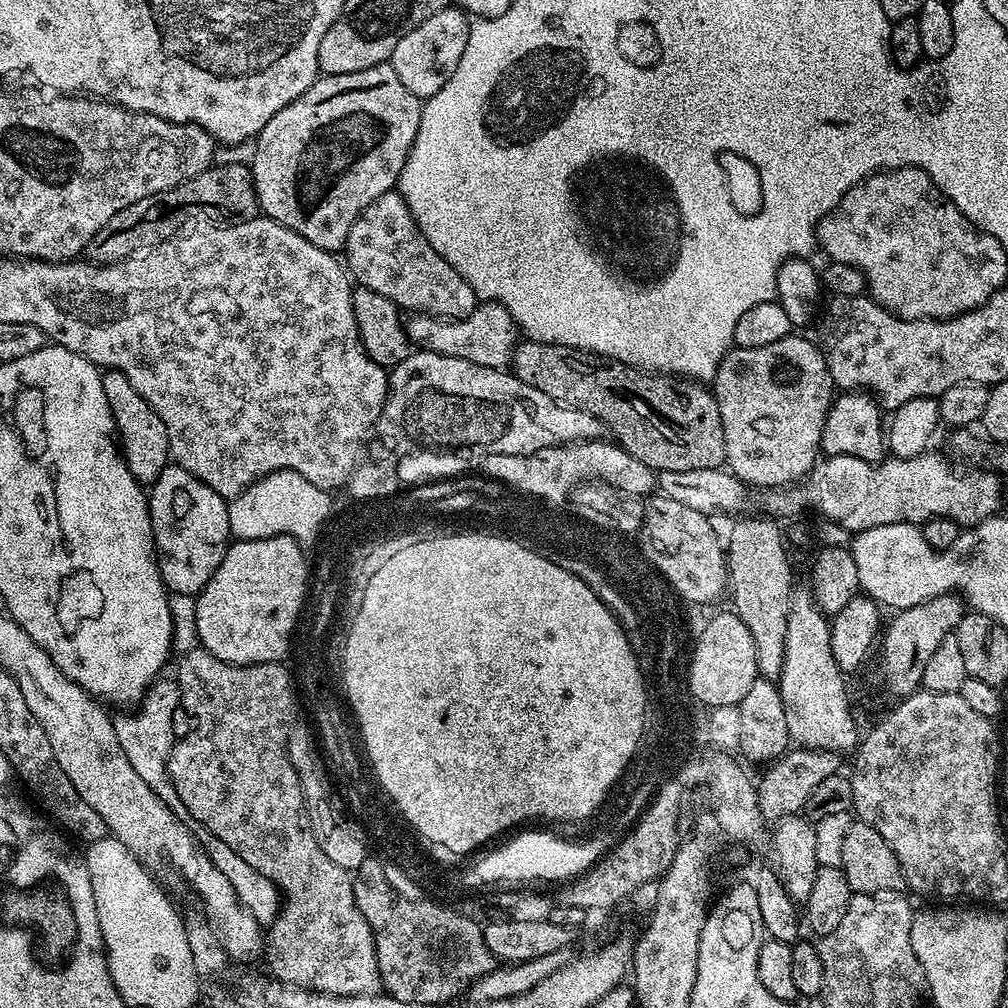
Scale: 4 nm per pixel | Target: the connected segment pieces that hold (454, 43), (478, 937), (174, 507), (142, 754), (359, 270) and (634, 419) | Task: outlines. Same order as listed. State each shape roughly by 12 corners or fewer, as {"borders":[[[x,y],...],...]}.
{"borders":[[[438,10],[394,46],[410,94],[438,94],[454,74],[470,17]],[[374,854],[354,902],[383,991],[410,1006],[463,997],[498,966],[483,927],[413,904]],[[172,462],[150,485],[169,593],[195,597],[230,543],[228,504]],[[175,679],[153,680],[118,743],[138,778],[177,818],[188,816],[168,759],[182,708]],[[399,191],[350,226],[346,268],[401,310],[461,320],[470,282]],[[570,346],[510,371],[660,472],[725,463],[713,389]]]}

